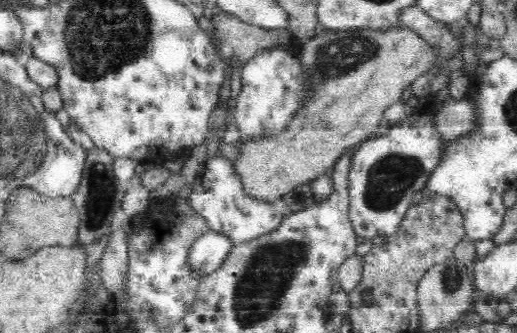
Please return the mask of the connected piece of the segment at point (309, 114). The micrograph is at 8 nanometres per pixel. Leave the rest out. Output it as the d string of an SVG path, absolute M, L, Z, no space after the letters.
M368 28L320 30L308 42L300 44L300 47L297 62L307 82L307 89L301 94L303 105L281 131L256 137L256 142L244 142L240 148L240 158L234 162L231 170L239 178L243 194L253 200L283 198L296 190L296 187L324 176L338 157L348 150L354 150L360 142L367 142L368 138L376 134L380 120L384 118L384 110L390 108L394 102L400 102L404 90L411 88L412 82L418 76L432 70L438 56L438 49L434 49L426 39L407 28L390 28L384 32Z

